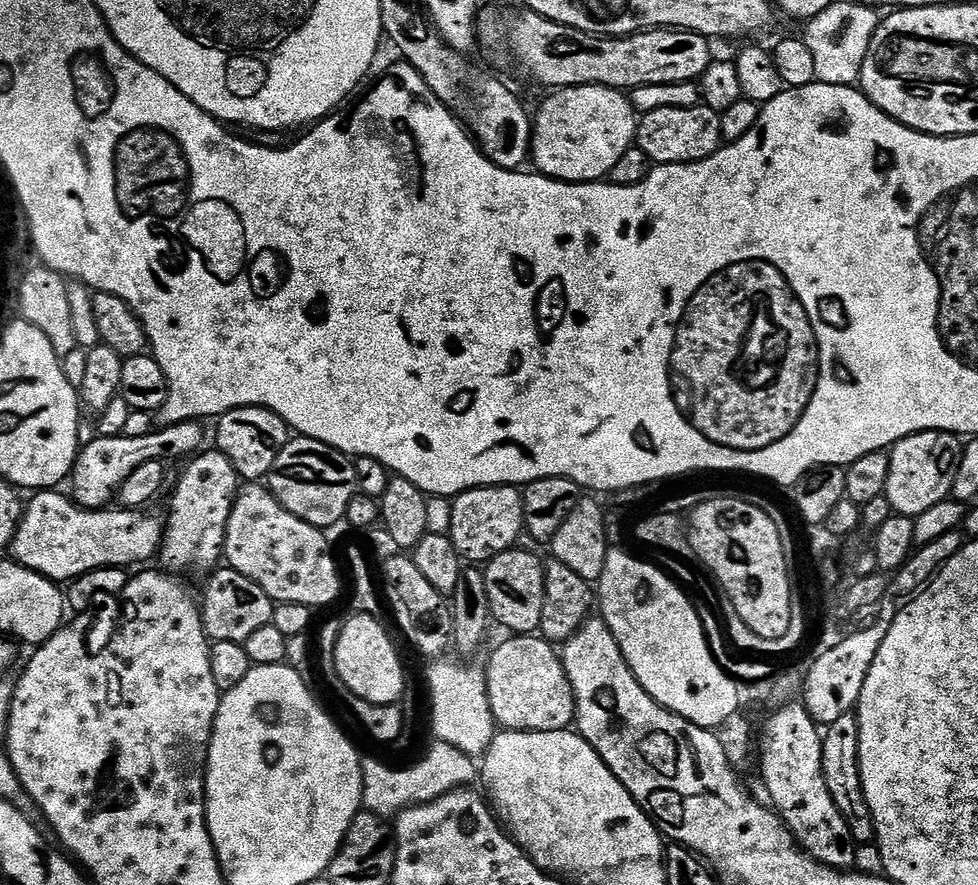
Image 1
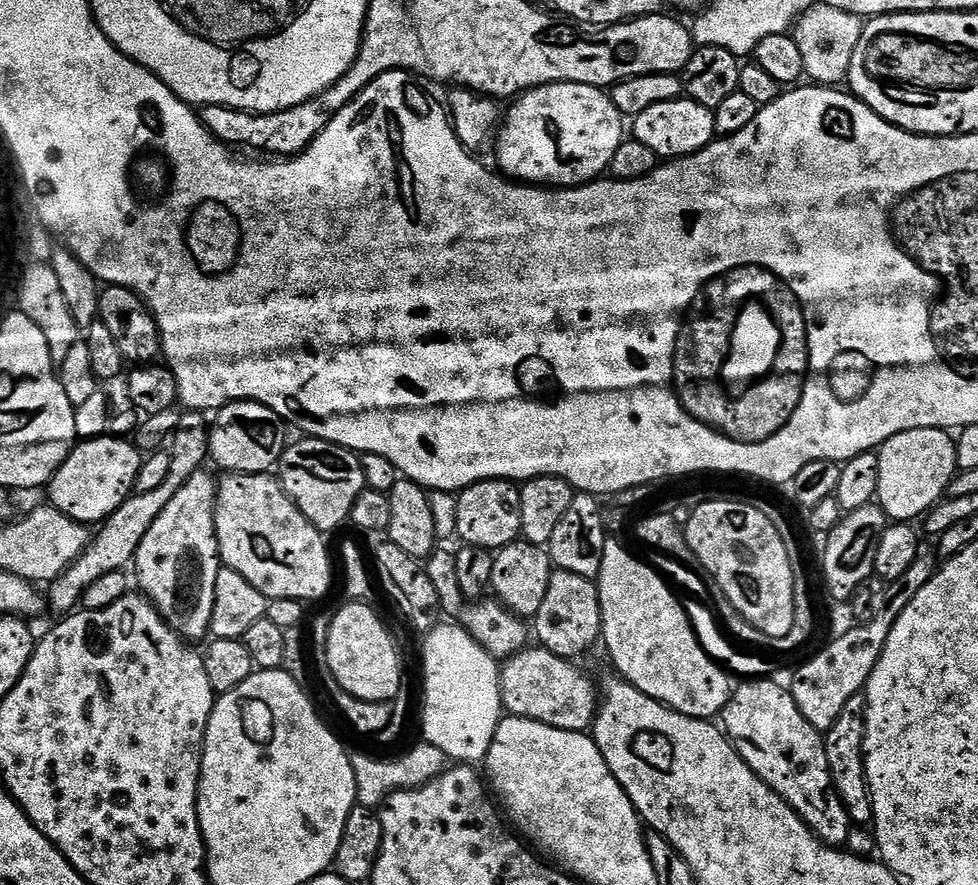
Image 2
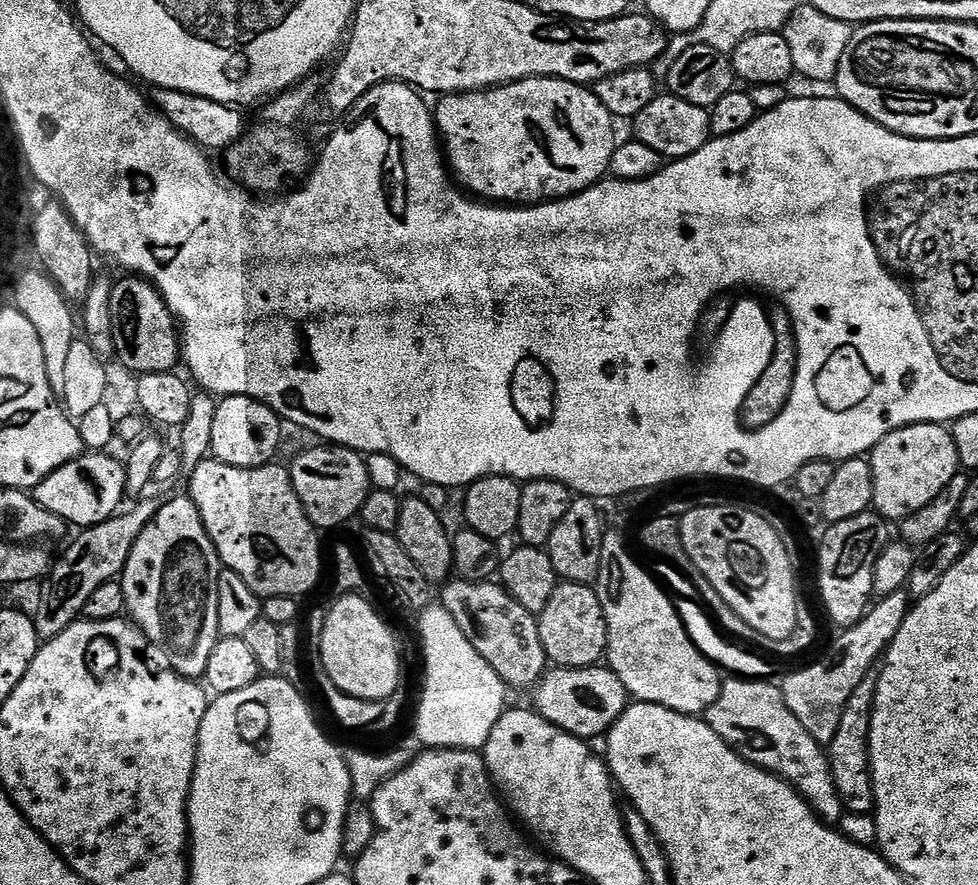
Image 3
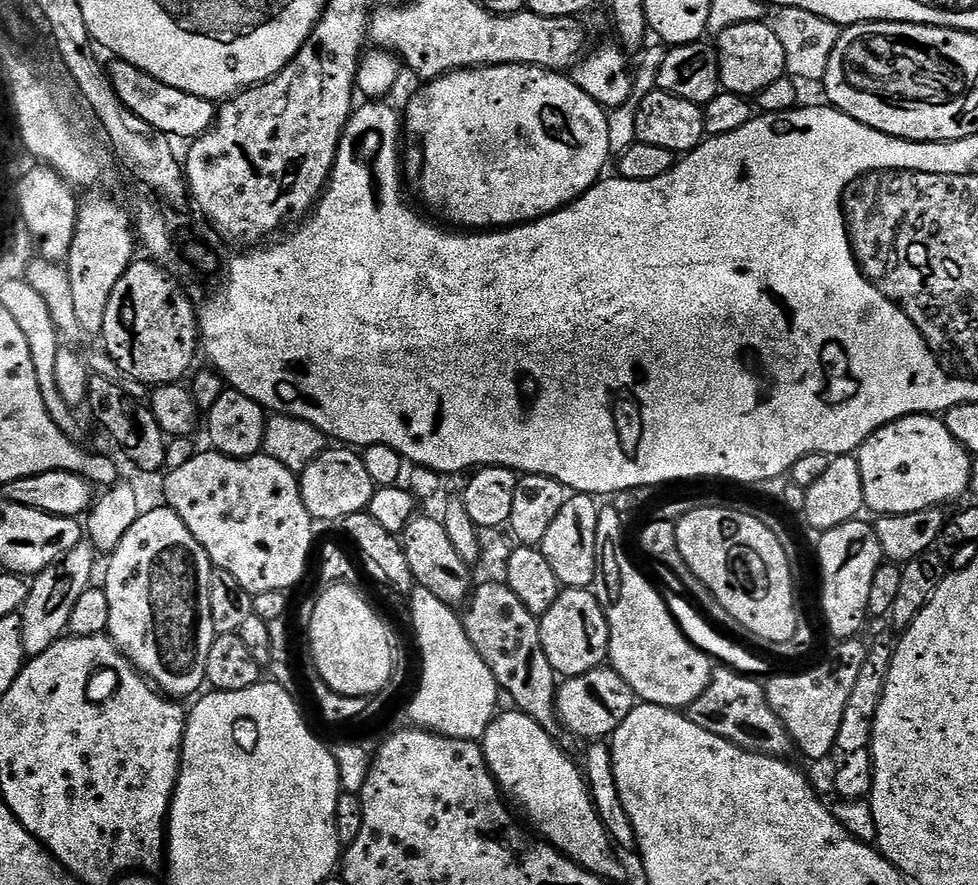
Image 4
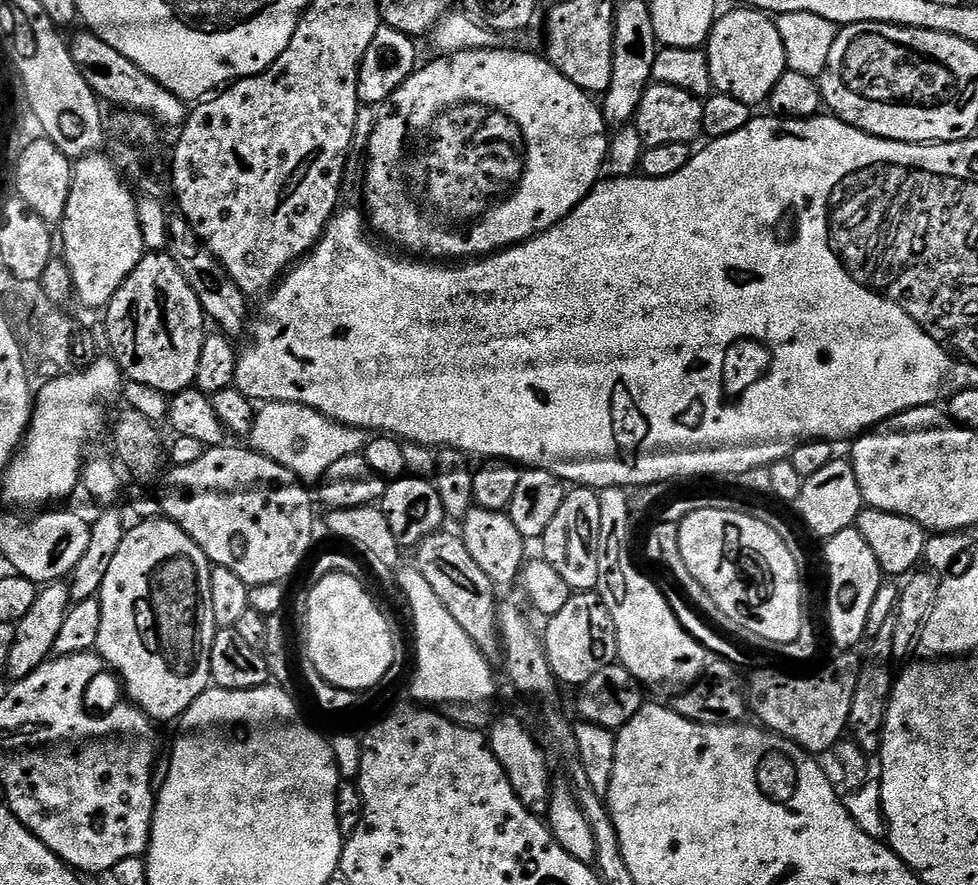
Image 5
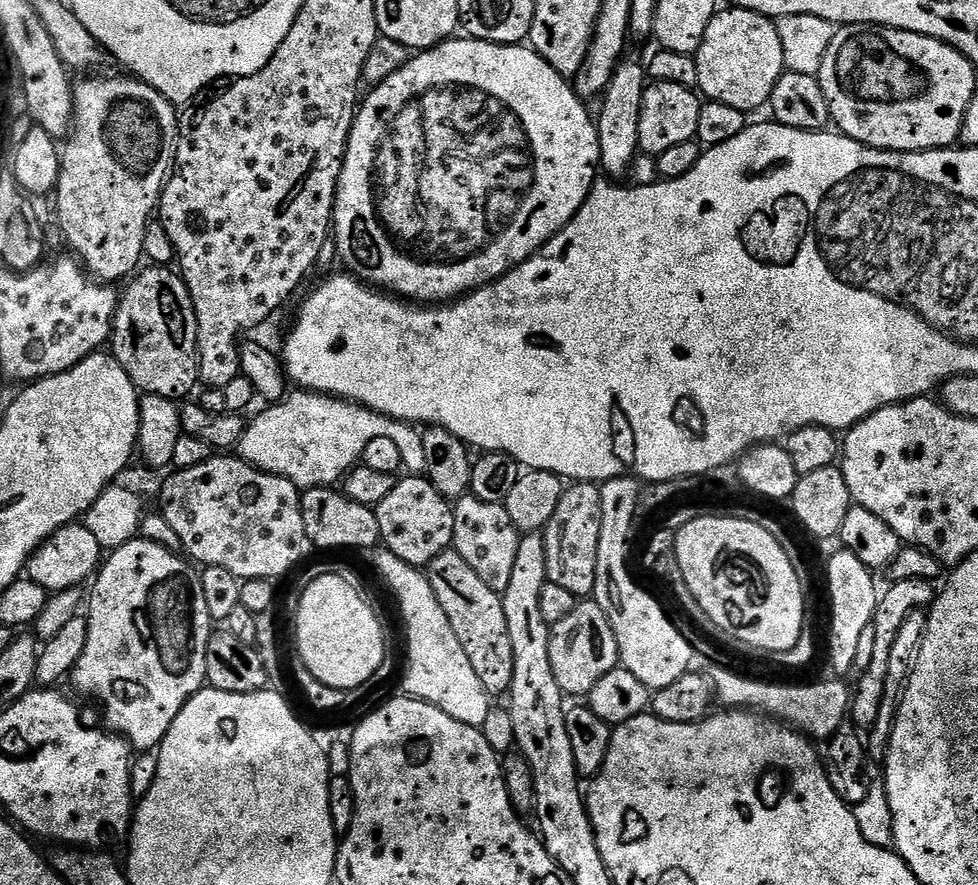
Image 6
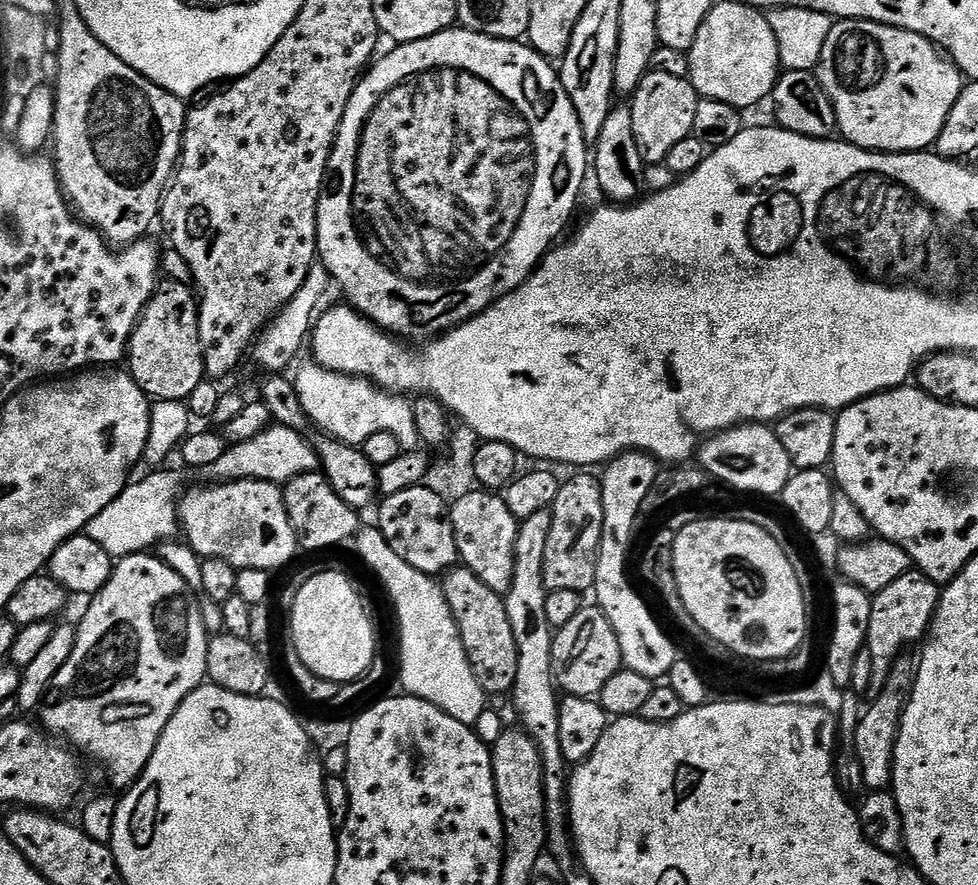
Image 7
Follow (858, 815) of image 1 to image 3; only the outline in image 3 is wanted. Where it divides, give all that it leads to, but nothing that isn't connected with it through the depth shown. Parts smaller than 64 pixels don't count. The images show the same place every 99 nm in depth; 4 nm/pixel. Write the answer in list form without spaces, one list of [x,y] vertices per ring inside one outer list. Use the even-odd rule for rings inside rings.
[[[875,671],[868,672],[858,686],[854,686],[854,694],[850,694],[850,702],[846,702],[846,710],[842,710],[842,722],[838,722],[838,731],[826,745],[828,765],[834,778],[834,786],[844,804],[845,812],[869,814],[876,807],[874,798],[874,782],[872,781],[872,759],[870,758],[870,726],[872,725],[872,707],[876,701]]]

